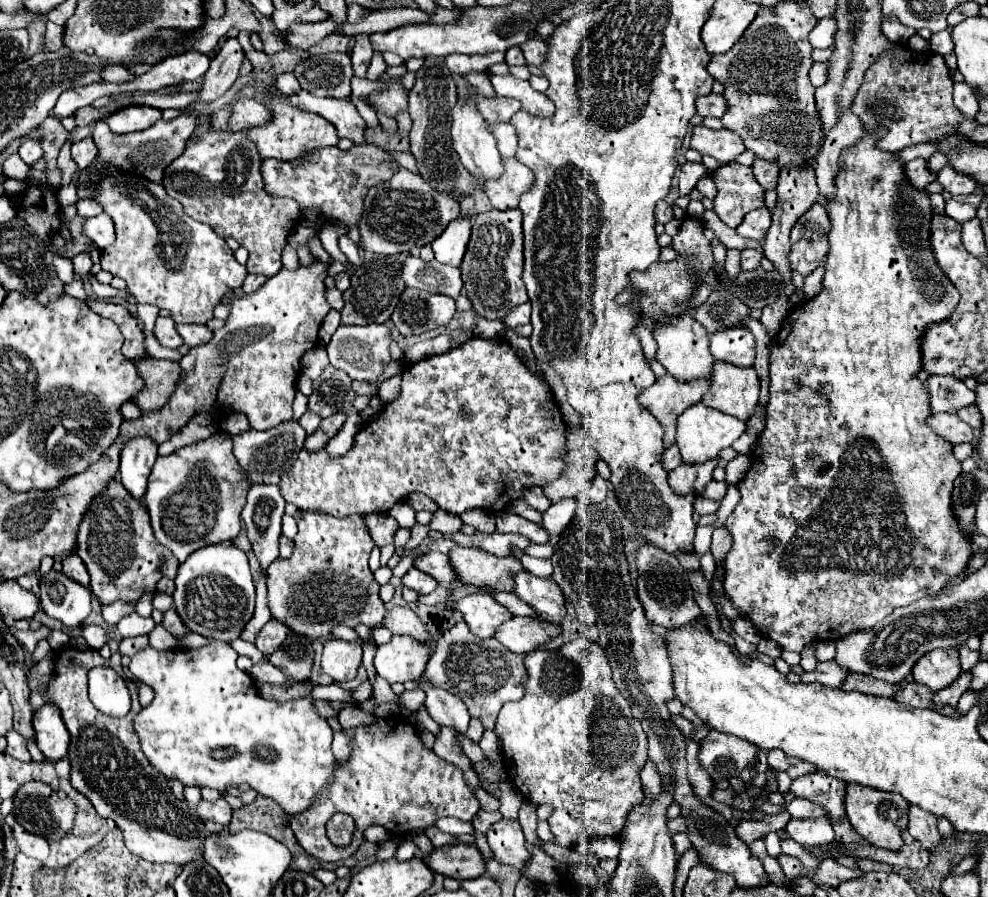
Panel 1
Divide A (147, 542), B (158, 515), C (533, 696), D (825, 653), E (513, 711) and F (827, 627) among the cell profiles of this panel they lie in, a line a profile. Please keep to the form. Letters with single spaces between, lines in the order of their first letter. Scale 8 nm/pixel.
A
B
C E
D
F

